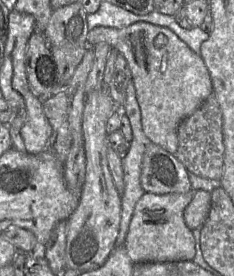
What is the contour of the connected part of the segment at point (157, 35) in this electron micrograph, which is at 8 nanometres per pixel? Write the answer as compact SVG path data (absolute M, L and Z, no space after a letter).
M137 22L121 29L97 26L88 31L86 43L90 45L106 43L126 59L131 70L145 135L149 142L157 144L169 153L174 154L178 148L178 125L183 119L194 113L213 93L209 71L200 55L193 52L170 29L146 22Z

